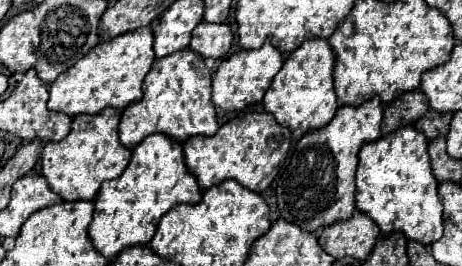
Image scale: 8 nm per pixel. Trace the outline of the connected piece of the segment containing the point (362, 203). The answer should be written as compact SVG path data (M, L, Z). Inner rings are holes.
M414 125L400 127L394 135L384 135L374 143L364 143L356 169L356 207L370 215L384 235L402 231L408 239L430 245L442 237L442 197L430 171L426 147L426 137Z

